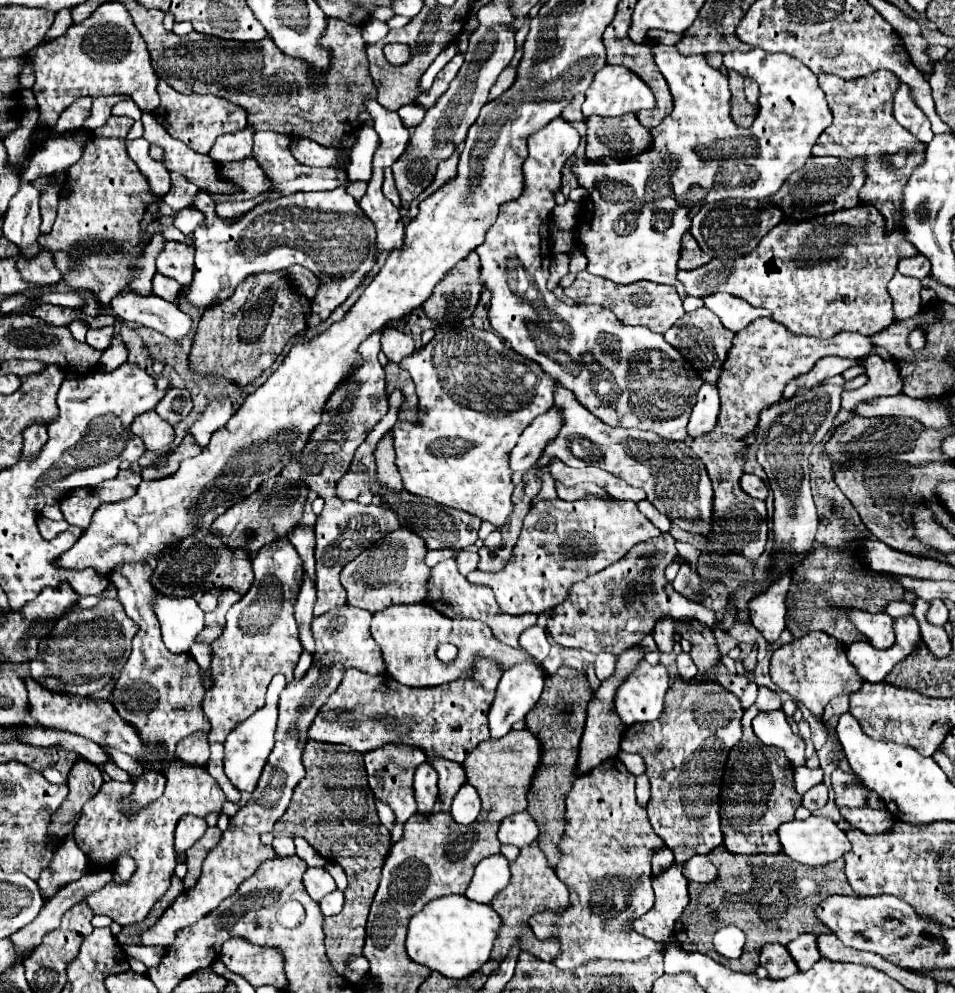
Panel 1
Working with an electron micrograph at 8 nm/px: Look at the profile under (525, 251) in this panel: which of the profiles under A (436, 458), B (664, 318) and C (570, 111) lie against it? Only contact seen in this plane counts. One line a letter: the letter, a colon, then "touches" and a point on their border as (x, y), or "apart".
A: touches (520, 354)
B: touches (620, 320)
C: touches (566, 120)

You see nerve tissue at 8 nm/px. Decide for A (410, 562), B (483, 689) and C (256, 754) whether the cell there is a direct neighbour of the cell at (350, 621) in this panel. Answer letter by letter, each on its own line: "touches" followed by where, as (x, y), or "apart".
A: touches (360, 607)
B: touches (336, 689)
C: touches (273, 736)

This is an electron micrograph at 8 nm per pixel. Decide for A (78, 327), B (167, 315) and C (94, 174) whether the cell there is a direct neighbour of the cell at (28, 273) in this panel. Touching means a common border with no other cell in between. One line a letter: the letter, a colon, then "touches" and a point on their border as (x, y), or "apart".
A: apart
B: apart
C: touches (54, 264)

